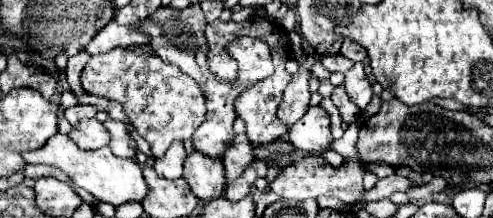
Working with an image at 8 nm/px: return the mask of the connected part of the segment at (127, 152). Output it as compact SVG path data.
M114 119L104 121L104 125L108 127L108 131L112 135L110 149L116 153L116 157L136 159L136 149L132 149L132 145L130 145L130 135L128 135L126 125L122 121L114 121Z

